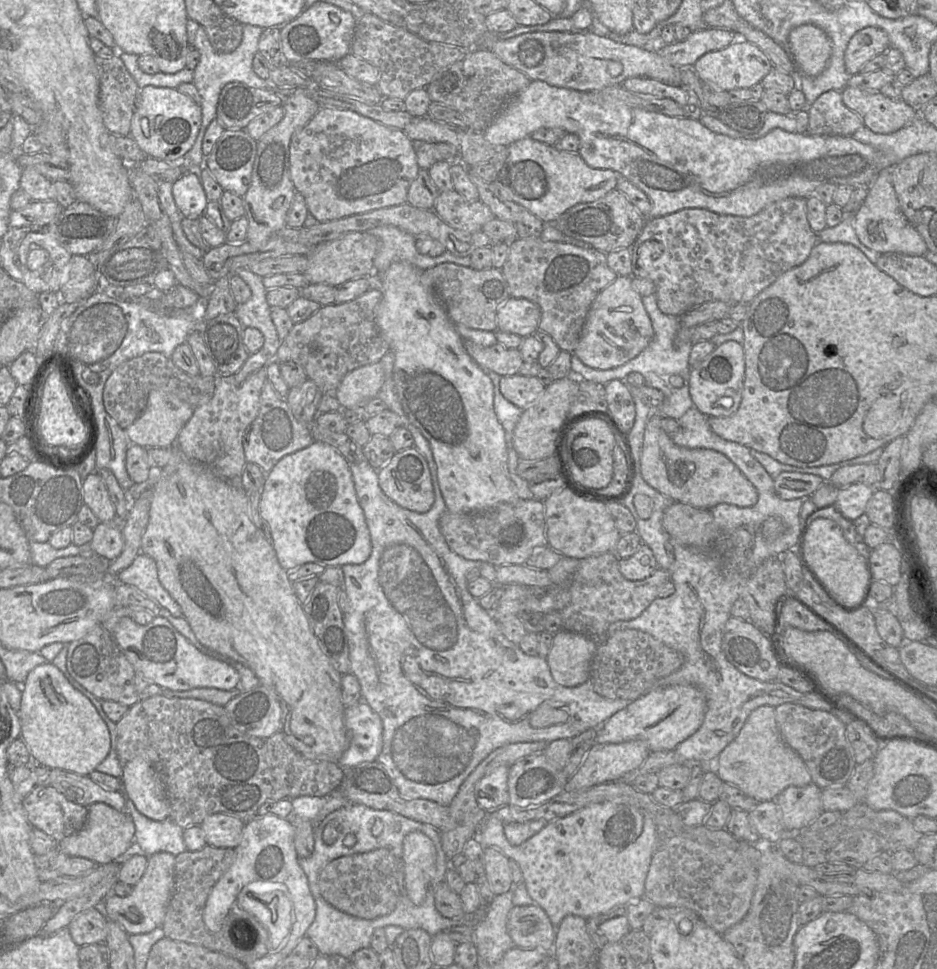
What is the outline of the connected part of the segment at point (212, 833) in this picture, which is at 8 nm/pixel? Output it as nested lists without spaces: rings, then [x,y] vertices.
[[[215,813],[206,817],[199,826],[209,846],[235,849],[241,841],[244,825],[245,821],[239,818]]]

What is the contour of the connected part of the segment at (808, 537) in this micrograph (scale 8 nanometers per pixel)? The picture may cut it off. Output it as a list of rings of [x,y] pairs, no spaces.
[[[827,518],[813,520],[805,527],[798,546],[805,565],[837,604],[858,608],[868,602],[872,581],[868,561],[845,540],[837,523]]]

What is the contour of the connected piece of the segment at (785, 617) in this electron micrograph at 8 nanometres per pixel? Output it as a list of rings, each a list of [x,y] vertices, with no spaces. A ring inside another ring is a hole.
[[[796,596],[787,601],[780,615],[780,628],[783,632],[792,627],[807,632],[819,630],[834,632],[833,626],[828,624],[816,612],[798,601]]]

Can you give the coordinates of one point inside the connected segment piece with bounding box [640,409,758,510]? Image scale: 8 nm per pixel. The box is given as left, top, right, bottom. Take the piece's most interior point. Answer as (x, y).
(703, 478)

